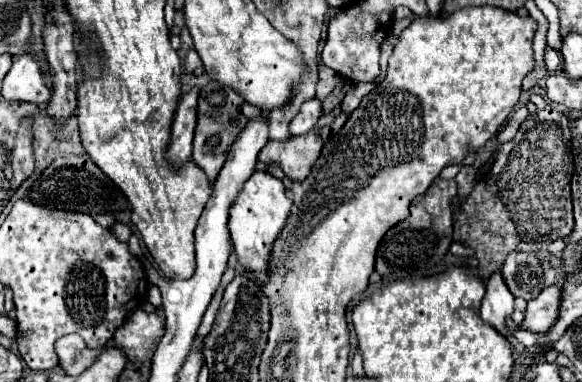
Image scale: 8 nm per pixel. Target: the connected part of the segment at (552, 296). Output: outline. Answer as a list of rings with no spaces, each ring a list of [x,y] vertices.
[[[560,284],[548,286],[544,292],[540,292],[538,298],[530,300],[524,312],[524,320],[520,324],[522,330],[528,330],[532,334],[540,334],[544,330],[550,330],[550,326],[558,318],[558,306],[560,306]]]

